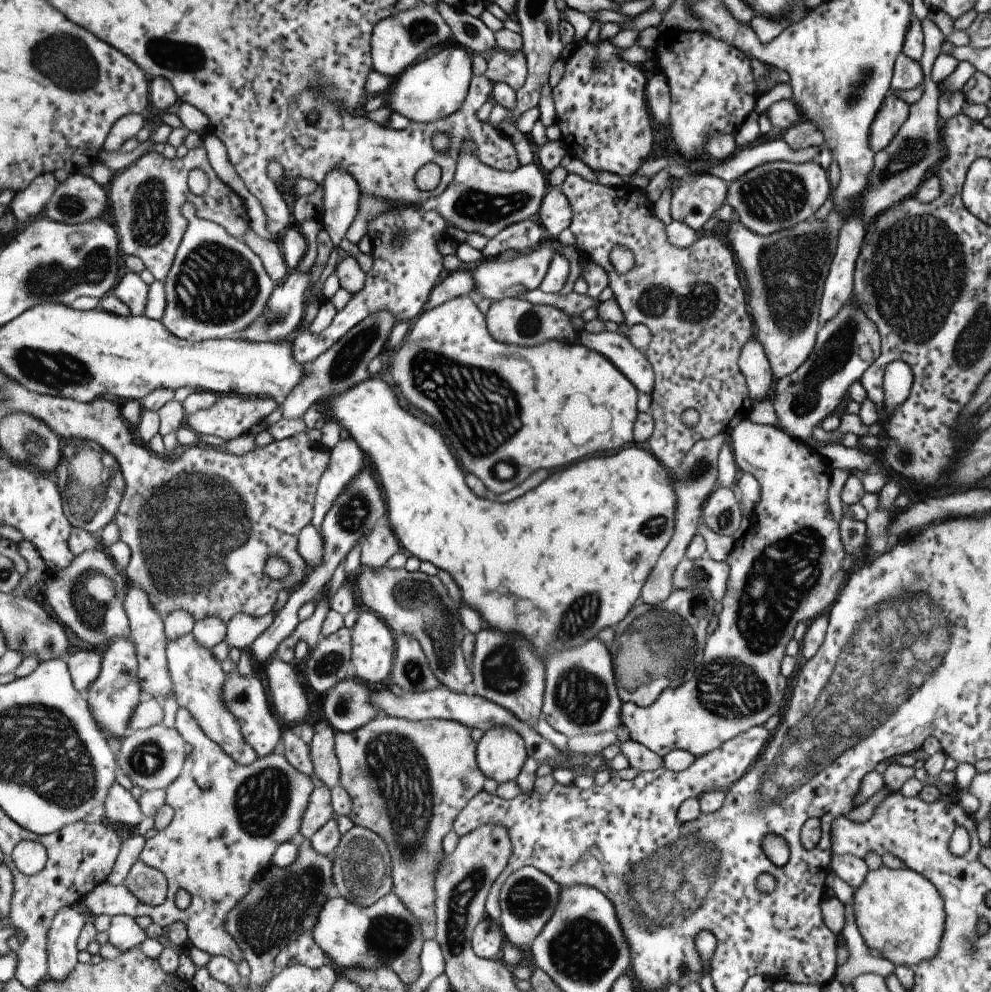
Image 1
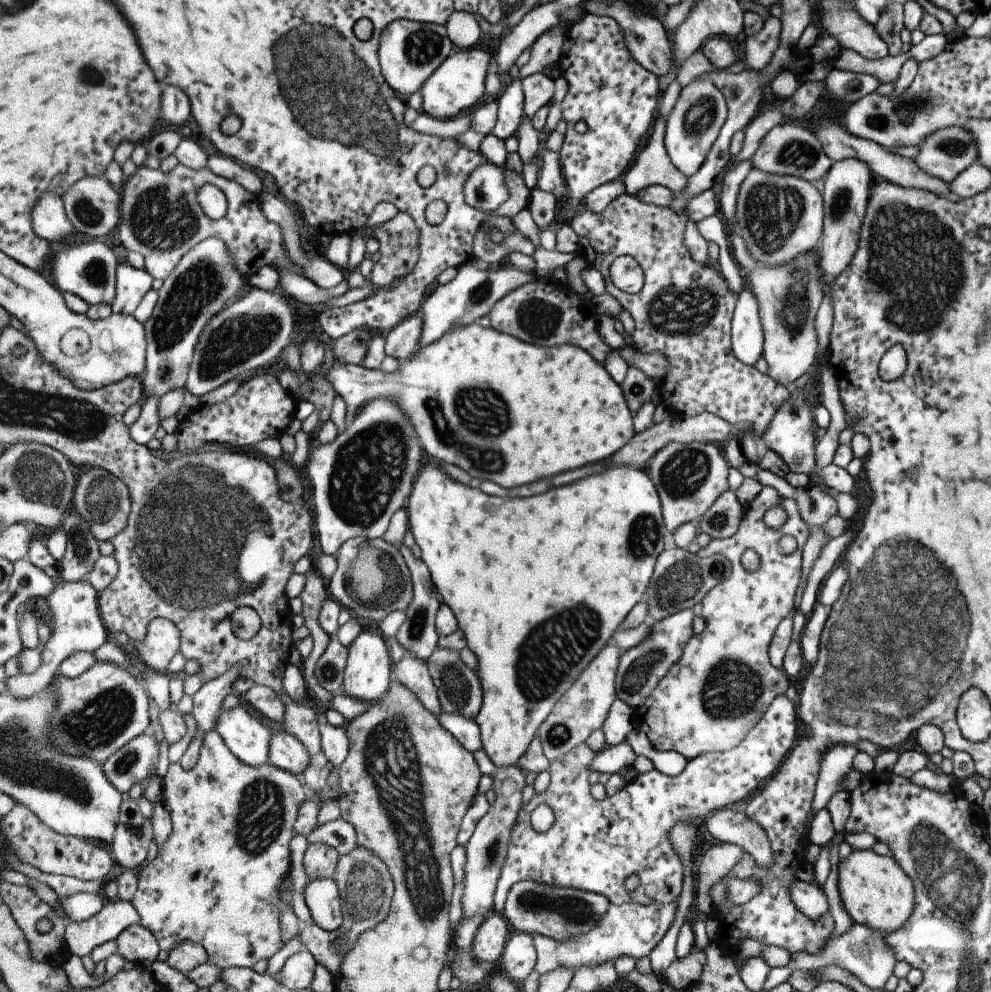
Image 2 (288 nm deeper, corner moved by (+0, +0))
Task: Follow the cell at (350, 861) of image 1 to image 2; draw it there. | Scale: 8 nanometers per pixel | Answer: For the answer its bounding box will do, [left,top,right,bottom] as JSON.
[301,846,395,976]

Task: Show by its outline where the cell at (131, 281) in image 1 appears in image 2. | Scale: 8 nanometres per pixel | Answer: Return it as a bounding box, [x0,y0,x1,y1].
[113,262,153,316]

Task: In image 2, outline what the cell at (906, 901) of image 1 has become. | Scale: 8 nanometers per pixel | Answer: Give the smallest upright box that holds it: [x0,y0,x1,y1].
[837,850,915,934]

